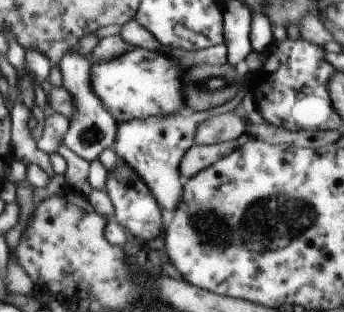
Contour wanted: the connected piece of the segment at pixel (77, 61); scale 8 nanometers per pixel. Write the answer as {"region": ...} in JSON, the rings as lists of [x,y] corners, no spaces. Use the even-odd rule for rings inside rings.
{"region":[[[69,51],[67,57],[60,63],[60,69],[63,73],[63,85],[75,97],[75,117],[71,122],[71,127],[67,137],[66,144],[89,161],[99,159],[99,155],[105,149],[113,149],[117,143],[117,133],[119,133],[120,122],[113,115],[113,111],[108,109],[105,101],[101,99],[99,93],[93,85],[93,68],[89,55],[85,56],[79,51]]]}

